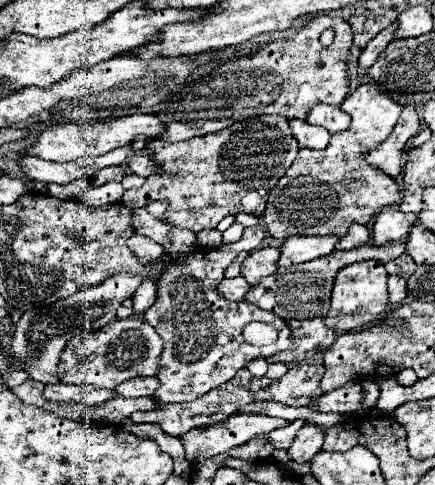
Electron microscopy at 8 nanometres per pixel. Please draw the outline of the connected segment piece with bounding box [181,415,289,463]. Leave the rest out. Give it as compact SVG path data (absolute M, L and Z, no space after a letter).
M233 415L223 423L213 423L213 425L205 425L205 427L197 427L193 431L189 431L187 435L183 435L183 443L185 443L185 457L191 463L203 463L209 457L215 457L219 453L225 453L257 435L269 433L273 429L285 427L289 425L287 419L279 419L279 417L267 417L267 415Z

